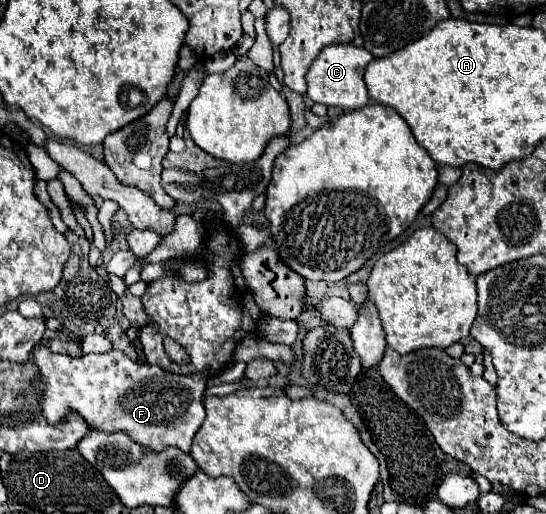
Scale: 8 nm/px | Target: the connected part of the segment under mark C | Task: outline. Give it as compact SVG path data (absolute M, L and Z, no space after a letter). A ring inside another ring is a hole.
M352 43L328 45L320 51L314 59L310 69L306 71L306 95L314 103L322 103L326 107L342 107L342 109L360 109L370 103L366 83L364 83L364 69L374 57L364 49Z

